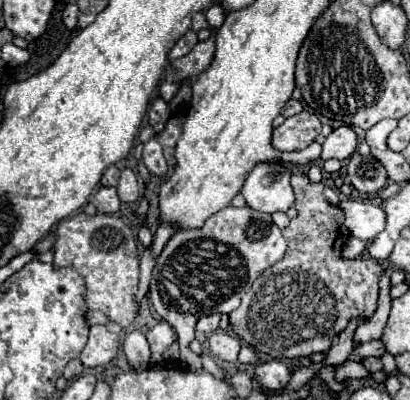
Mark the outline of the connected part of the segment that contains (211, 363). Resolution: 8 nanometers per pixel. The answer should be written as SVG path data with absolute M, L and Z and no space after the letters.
M203 352L203 354L201 354L201 360L203 360L203 368L205 368L207 372L211 372L211 374L217 376L217 378L223 378L223 370L217 366L217 362L213 360L213 356L209 356L207 352Z

